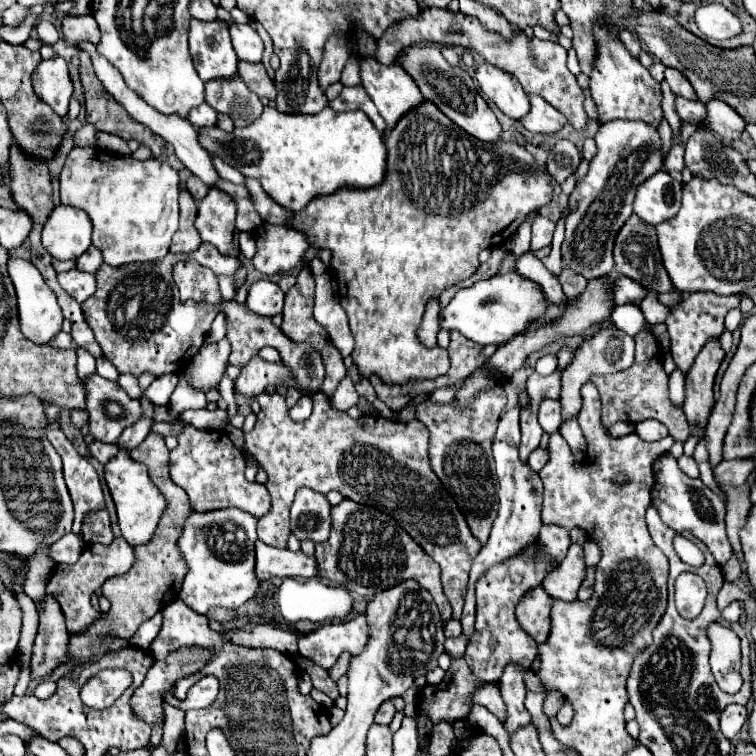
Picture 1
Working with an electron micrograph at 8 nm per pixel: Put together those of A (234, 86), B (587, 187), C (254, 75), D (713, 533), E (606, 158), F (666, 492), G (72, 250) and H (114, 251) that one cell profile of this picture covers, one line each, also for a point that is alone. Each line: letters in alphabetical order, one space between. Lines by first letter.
A
B E
C
D F
G
H

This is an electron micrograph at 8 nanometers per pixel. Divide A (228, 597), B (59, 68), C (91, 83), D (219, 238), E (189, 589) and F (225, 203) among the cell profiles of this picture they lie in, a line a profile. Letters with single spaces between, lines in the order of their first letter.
A E
B
C
D F

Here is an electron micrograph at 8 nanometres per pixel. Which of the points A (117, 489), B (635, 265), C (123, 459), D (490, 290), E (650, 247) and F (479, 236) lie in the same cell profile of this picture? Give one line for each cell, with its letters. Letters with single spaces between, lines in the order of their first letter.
A C
B E
D
F

